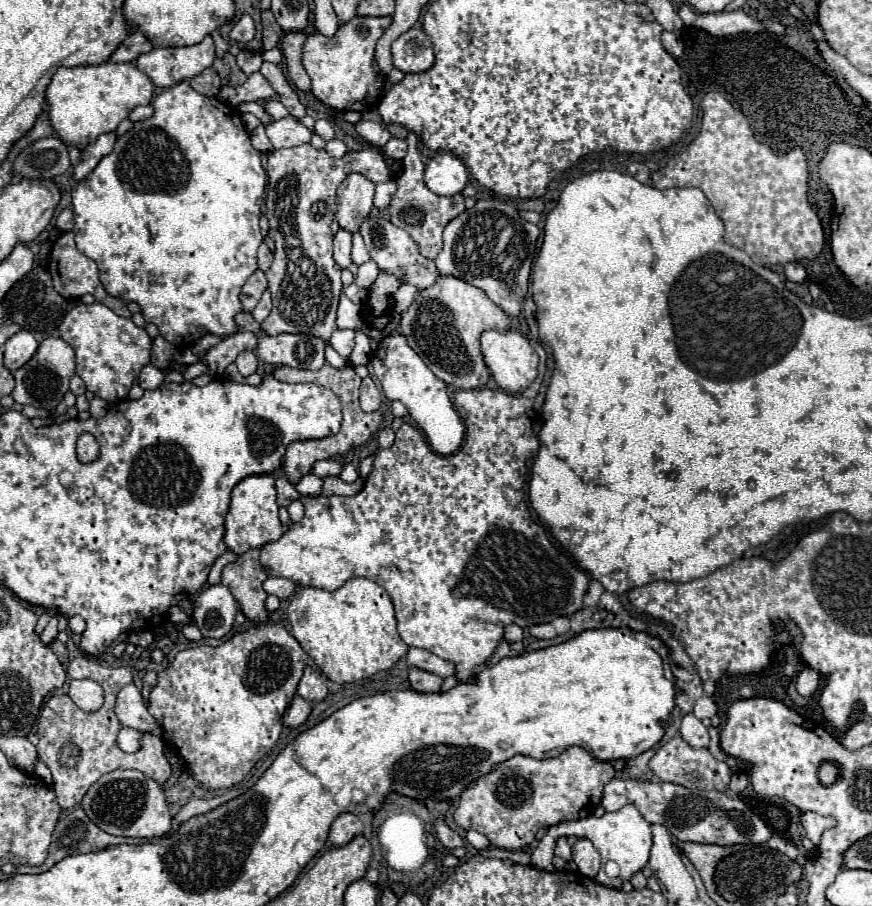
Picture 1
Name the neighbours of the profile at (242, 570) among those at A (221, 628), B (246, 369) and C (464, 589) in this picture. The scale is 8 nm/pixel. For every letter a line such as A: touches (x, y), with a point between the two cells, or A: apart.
A: touches (232, 594)
B: apart
C: touches (262, 563)

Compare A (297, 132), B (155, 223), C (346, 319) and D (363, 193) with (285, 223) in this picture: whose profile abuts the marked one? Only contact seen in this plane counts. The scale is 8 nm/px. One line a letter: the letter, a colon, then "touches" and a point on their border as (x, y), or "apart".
A: touches (291, 146)
B: touches (266, 185)
C: touches (338, 302)
D: touches (343, 180)

